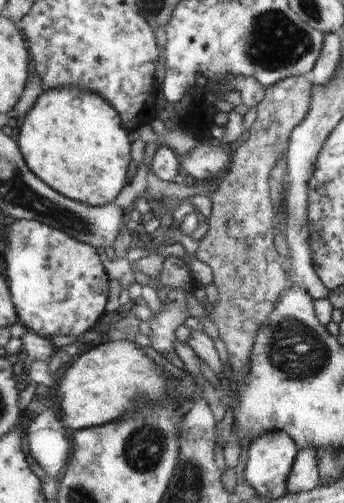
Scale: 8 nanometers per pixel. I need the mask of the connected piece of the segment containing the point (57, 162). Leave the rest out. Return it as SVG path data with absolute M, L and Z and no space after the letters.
M74 87L43 92L27 111L16 136L26 165L45 184L49 184L68 199L102 207L114 201L126 183L126 169L130 165L130 141L123 126L123 116L92 91Z

